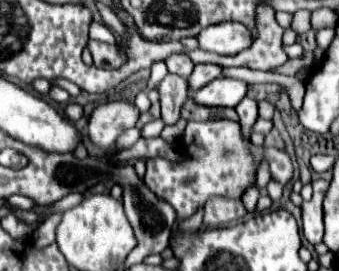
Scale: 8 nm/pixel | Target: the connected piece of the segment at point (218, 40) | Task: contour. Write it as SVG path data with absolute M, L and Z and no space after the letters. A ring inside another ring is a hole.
M224 21L214 23L212 27L206 27L198 35L200 49L218 53L218 55L236 55L244 49L248 49L254 43L250 27L236 21Z

